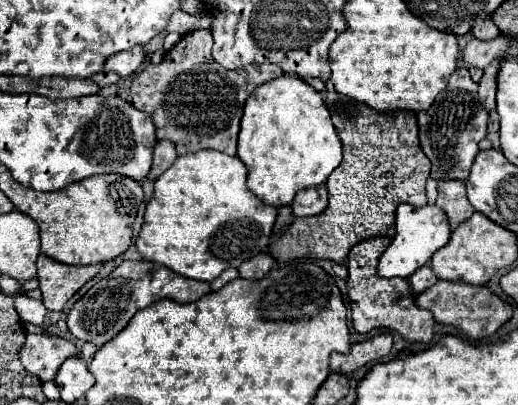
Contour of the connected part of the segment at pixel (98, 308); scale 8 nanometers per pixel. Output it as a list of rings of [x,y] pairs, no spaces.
[[[124,261],[122,265],[118,265],[112,271],[112,275],[108,279],[100,279],[96,285],[92,285],[86,291],[84,297],[80,297],[72,305],[66,323],[68,323],[68,331],[76,339],[90,341],[96,347],[102,347],[104,343],[108,343],[112,337],[116,337],[130,323],[134,313],[148,307],[150,303],[160,301],[160,299],[174,299],[178,303],[192,303],[192,301],[198,301],[200,297],[204,297],[206,293],[210,293],[210,283],[182,277],[168,267],[162,267],[160,263]]]

